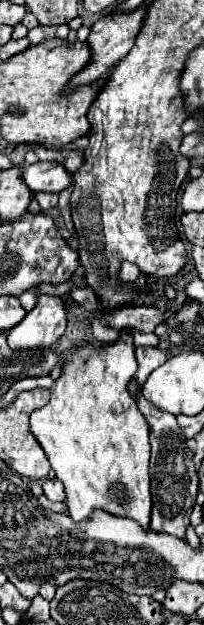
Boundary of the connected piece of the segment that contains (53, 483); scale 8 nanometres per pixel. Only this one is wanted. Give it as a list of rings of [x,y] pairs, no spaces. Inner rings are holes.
[[[47,479],[43,481],[43,493],[49,501],[65,501],[65,491],[59,479]]]

